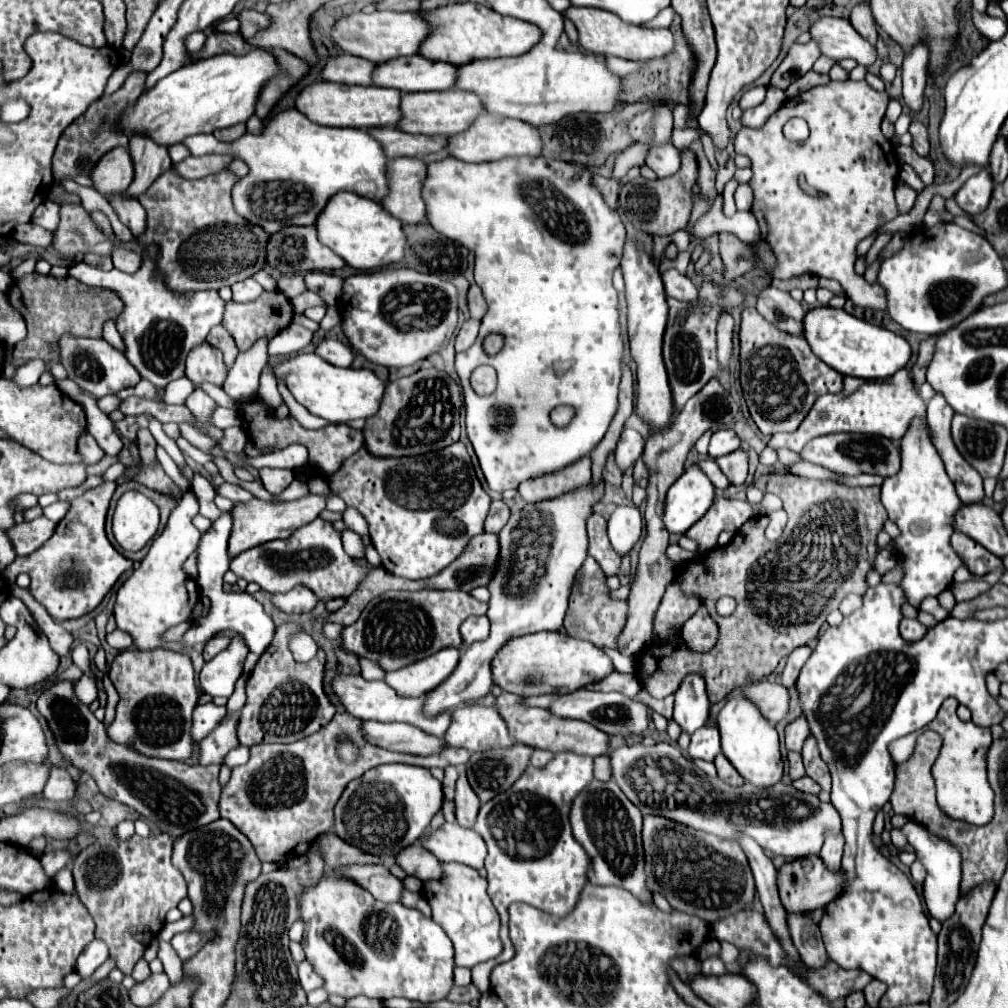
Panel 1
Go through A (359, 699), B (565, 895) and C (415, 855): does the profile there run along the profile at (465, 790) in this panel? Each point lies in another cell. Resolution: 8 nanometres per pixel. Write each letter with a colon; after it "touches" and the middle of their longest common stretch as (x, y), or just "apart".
A: apart
B: touches (476, 815)
C: apart

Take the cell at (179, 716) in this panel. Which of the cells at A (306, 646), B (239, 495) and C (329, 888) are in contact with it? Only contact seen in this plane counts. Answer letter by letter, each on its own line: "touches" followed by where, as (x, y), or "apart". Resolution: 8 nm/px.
A: apart
B: apart
C: apart

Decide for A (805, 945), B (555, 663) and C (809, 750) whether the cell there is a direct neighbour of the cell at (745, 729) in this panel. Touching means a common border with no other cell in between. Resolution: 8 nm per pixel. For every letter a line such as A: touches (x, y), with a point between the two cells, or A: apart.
A: apart
B: apart
C: apart

